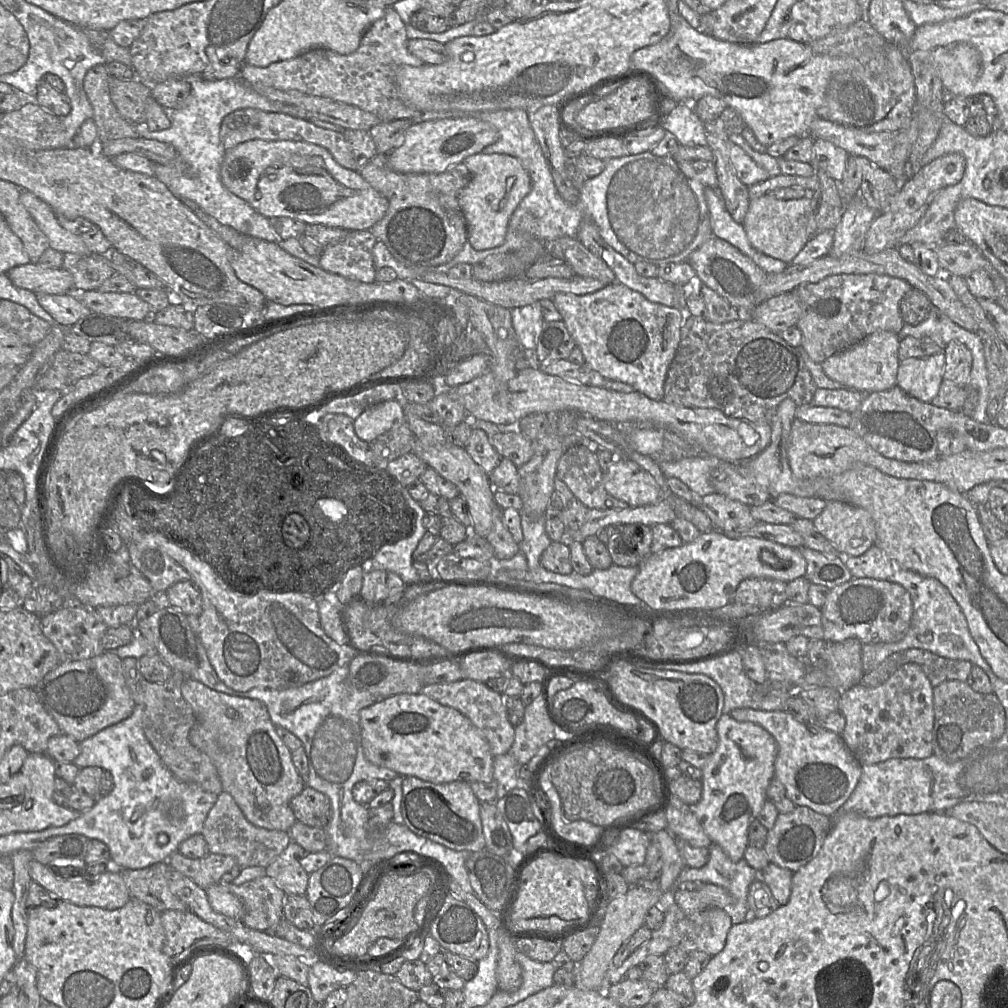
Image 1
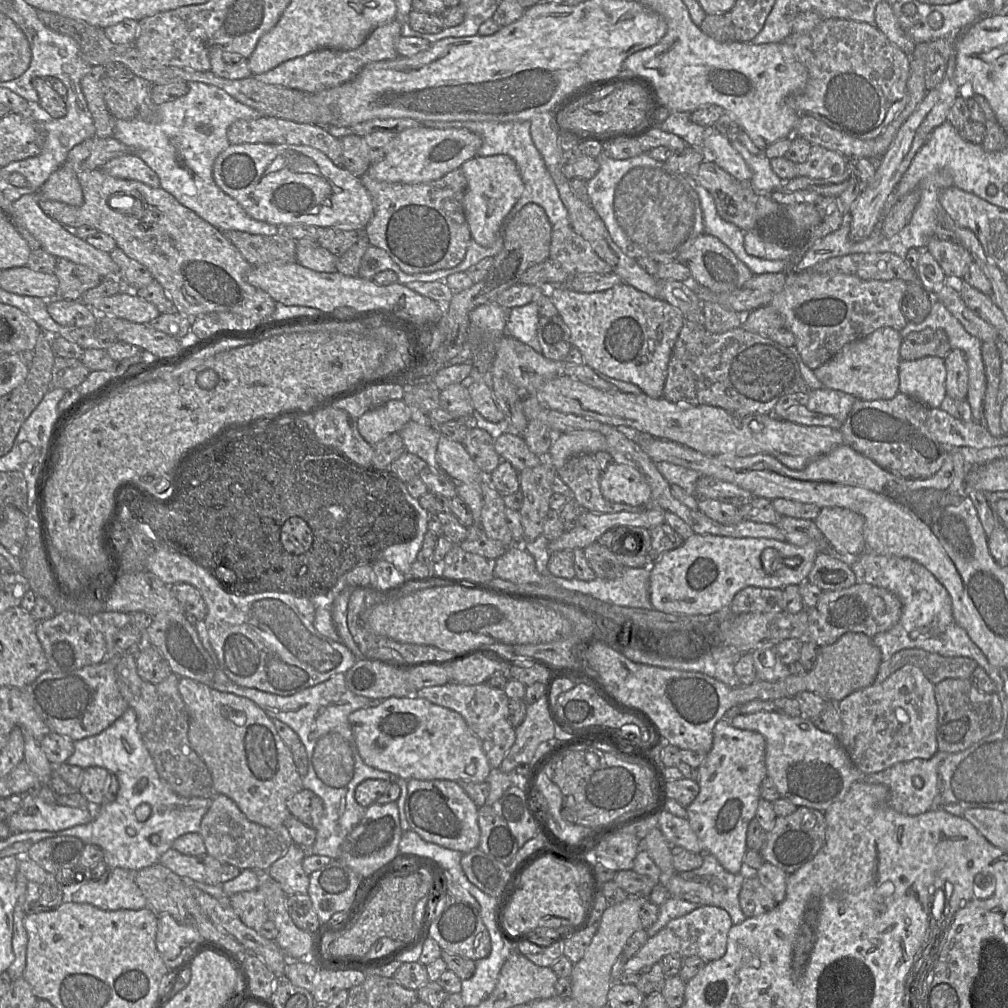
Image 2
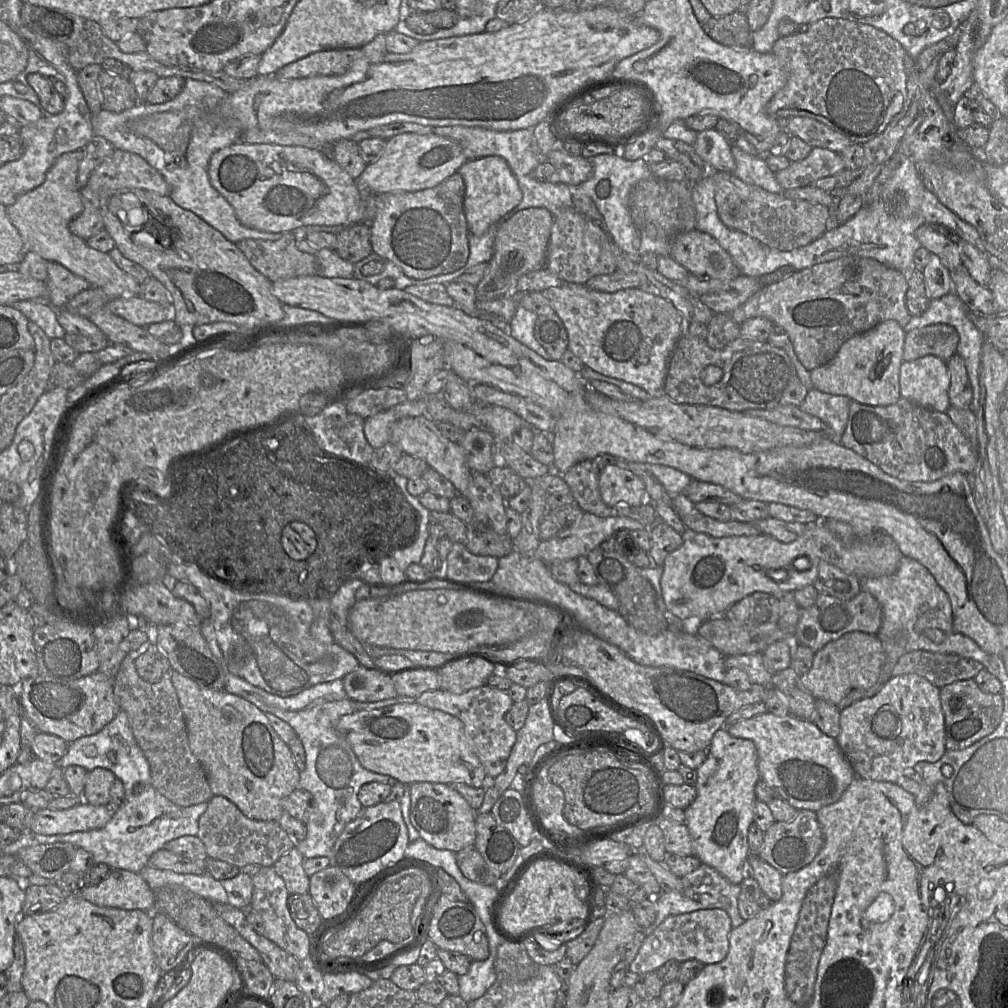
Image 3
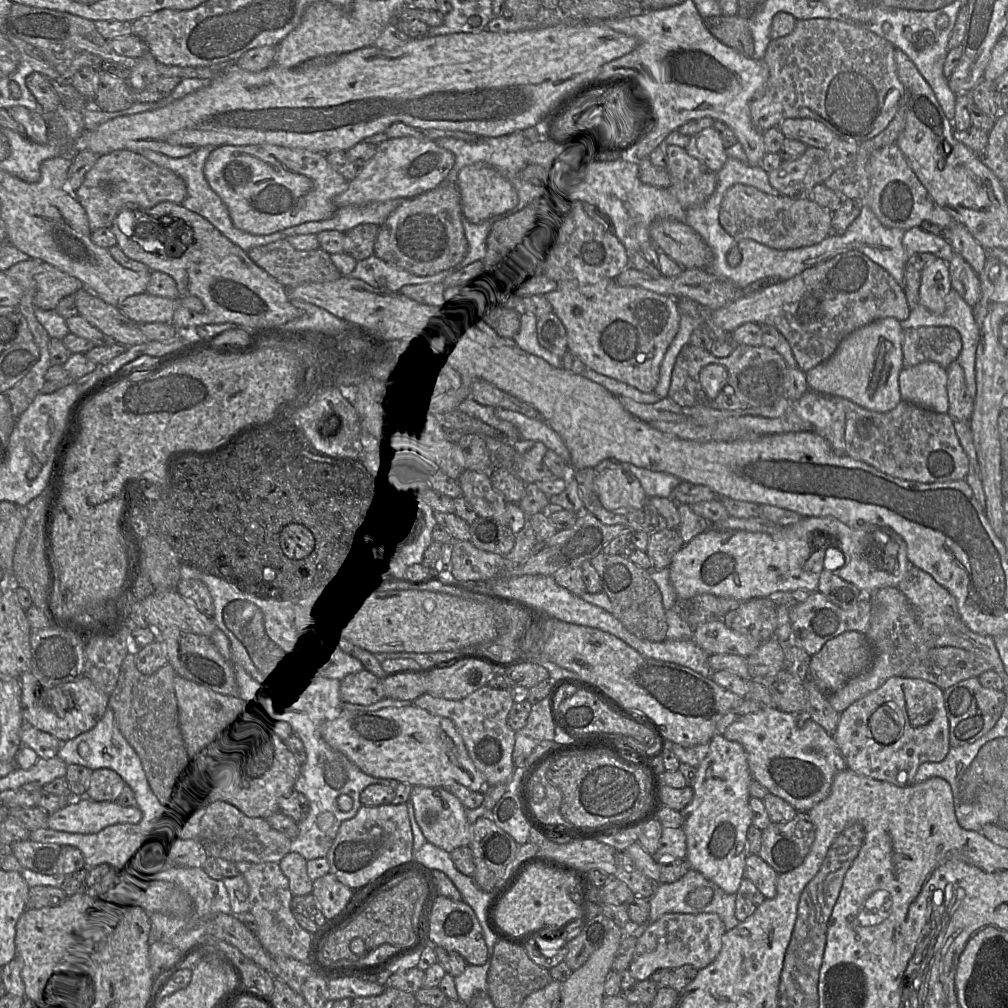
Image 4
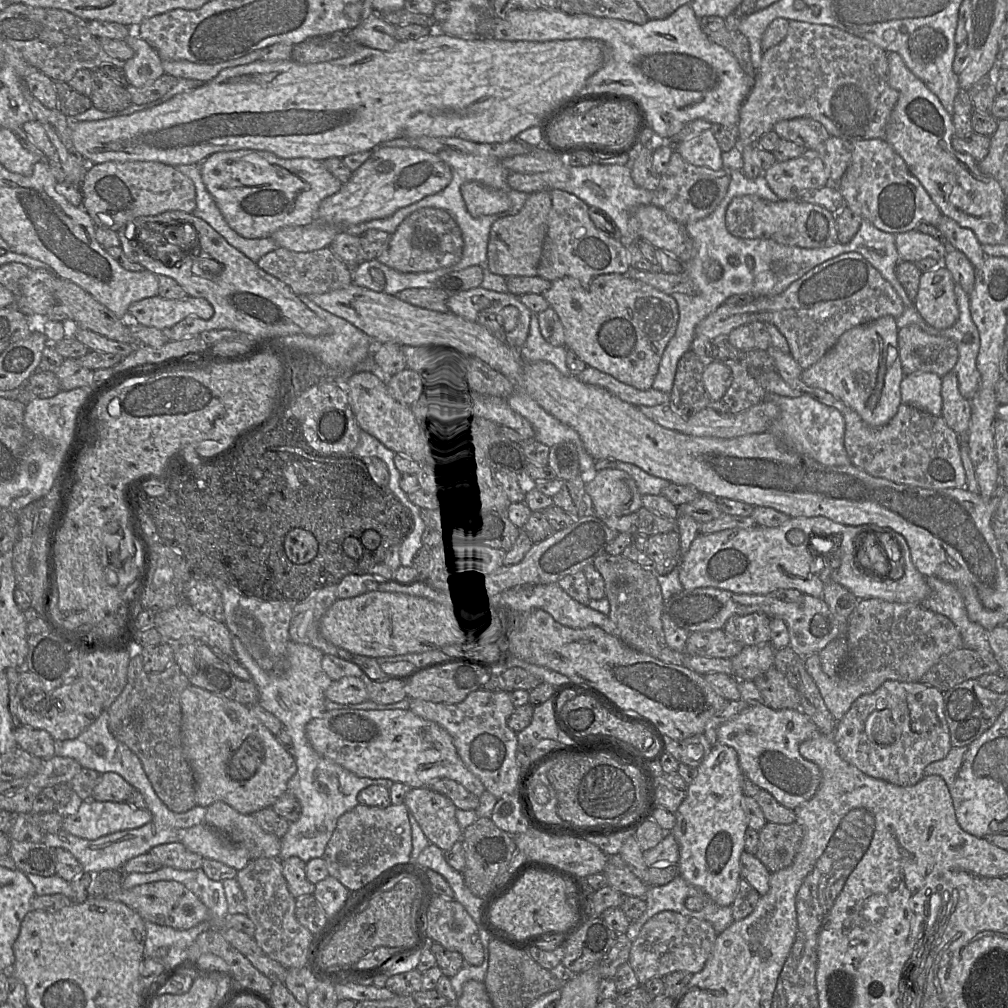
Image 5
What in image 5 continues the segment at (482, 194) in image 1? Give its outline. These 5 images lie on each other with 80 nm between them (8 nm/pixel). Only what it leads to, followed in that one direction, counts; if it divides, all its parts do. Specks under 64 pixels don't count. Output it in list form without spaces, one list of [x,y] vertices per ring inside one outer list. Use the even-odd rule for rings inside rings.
[[[466,182],[460,191],[466,208],[473,217],[497,214],[508,210],[511,206],[505,192],[478,182]]]

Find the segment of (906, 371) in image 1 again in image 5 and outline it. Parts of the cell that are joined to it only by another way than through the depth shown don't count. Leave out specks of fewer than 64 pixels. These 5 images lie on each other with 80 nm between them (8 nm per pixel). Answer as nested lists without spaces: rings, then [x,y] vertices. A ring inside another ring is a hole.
[[[935,373],[907,374],[900,384],[902,403],[912,405],[935,416],[941,416],[942,377]]]

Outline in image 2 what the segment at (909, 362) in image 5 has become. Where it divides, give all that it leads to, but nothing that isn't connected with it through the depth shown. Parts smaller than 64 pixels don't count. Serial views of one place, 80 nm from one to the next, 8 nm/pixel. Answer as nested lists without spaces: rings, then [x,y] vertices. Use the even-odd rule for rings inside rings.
[[[926,328],[903,338],[899,353],[901,360],[916,360],[926,356],[945,359],[951,349],[944,330]]]

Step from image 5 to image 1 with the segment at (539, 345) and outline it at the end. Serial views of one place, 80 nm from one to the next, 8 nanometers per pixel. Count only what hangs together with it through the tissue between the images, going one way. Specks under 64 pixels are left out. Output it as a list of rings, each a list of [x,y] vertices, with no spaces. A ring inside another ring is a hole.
[[[540,301],[522,307],[515,307],[510,311],[512,325],[522,348],[536,350],[544,321]]]

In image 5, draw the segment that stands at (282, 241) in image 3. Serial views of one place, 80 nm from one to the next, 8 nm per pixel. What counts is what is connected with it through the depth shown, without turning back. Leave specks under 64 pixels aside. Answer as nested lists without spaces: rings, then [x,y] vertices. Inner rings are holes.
[[[283,247],[267,253],[256,263],[259,268],[288,285],[298,295],[323,294],[352,283],[351,268],[327,247],[312,252],[294,252]]]

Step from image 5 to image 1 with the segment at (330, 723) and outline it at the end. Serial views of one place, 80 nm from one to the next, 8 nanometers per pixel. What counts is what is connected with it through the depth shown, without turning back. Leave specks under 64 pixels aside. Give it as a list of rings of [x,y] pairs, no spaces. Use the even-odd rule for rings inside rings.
[[[422,693],[379,699],[360,711],[360,725],[365,757],[399,776],[415,776],[434,784],[494,780],[494,755],[484,734],[458,710]]]

